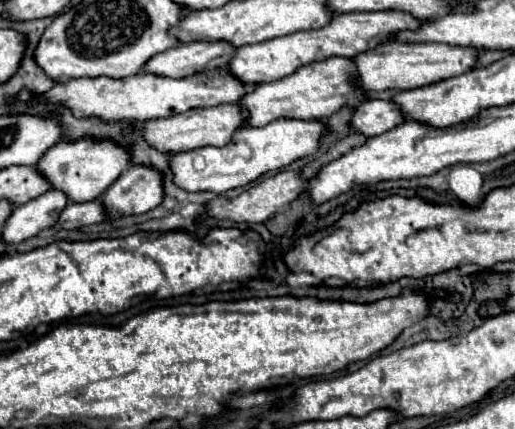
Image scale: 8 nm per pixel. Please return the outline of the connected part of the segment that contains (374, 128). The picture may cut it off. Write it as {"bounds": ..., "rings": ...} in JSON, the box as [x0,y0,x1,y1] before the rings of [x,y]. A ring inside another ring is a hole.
{"bounds":[351,100,403,136],"rings":[[[365,100],[361,102],[351,120],[351,130],[363,134],[363,136],[379,136],[403,122],[403,114],[399,112],[397,104],[389,100]]]}

